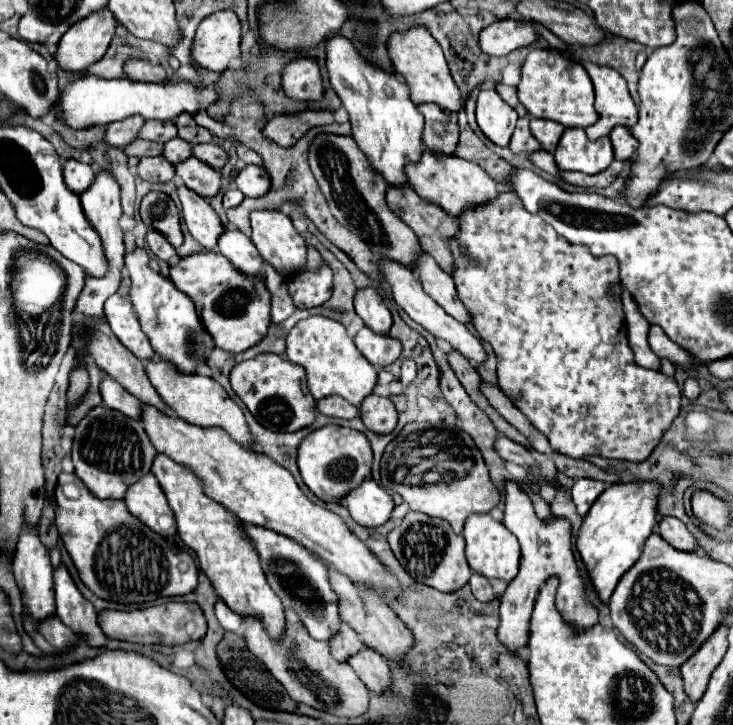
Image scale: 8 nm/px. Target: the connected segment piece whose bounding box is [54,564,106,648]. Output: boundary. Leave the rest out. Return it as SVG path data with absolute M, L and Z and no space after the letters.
M64 564L54 568L54 588L56 612L62 618L62 622L76 634L86 636L86 642L90 646L106 646L106 636L98 626L94 606L80 594Z

